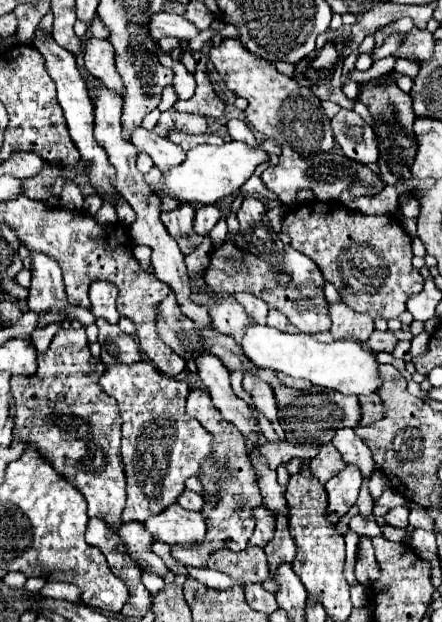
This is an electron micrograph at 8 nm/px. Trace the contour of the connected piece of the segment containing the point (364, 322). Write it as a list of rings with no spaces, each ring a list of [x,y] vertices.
[[[343,301],[333,303],[329,307],[331,313],[331,335],[333,339],[345,339],[345,337],[355,337],[357,341],[367,341],[369,335],[373,333],[373,319],[363,313],[355,313],[349,309]]]

